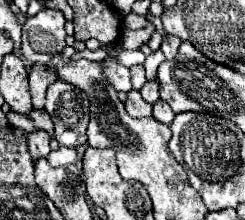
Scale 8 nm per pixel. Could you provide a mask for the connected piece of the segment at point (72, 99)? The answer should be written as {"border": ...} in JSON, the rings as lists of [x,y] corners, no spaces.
{"border":[[[56,81],[46,93],[46,111],[50,113],[56,139],[64,147],[80,147],[86,143],[86,127],[90,121],[90,99],[78,87]]]}

